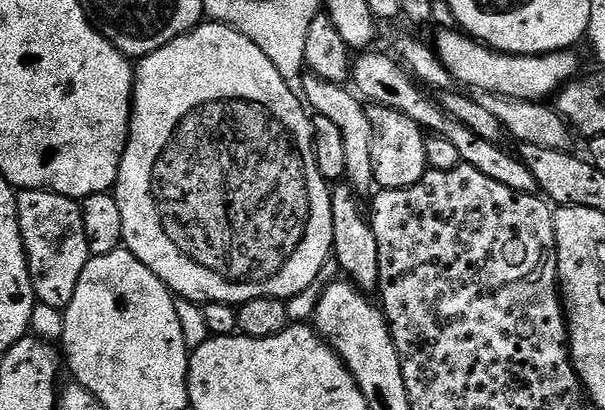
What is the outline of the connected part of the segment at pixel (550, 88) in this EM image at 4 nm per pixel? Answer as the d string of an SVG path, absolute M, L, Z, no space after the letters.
M456 28L453 29L445 29L438 35L435 52L442 67L452 75L458 86L470 85L481 93L494 93L516 101L545 103L578 76L577 68L580 67L581 61L576 57L576 52L560 49L558 53L536 55L503 53L473 40Z

